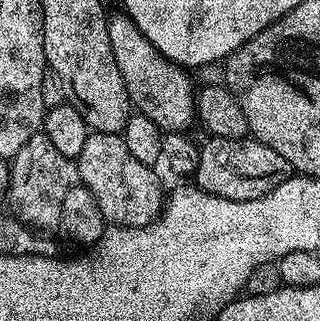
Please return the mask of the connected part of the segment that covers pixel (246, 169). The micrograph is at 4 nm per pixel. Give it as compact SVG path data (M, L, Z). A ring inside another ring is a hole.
M250 135L237 139L211 137L207 142L202 142L193 181L209 195L244 201L269 195L273 187L281 187L281 183L285 183L285 179L292 176L292 173L290 163L282 155L277 155L273 147L255 140Z

